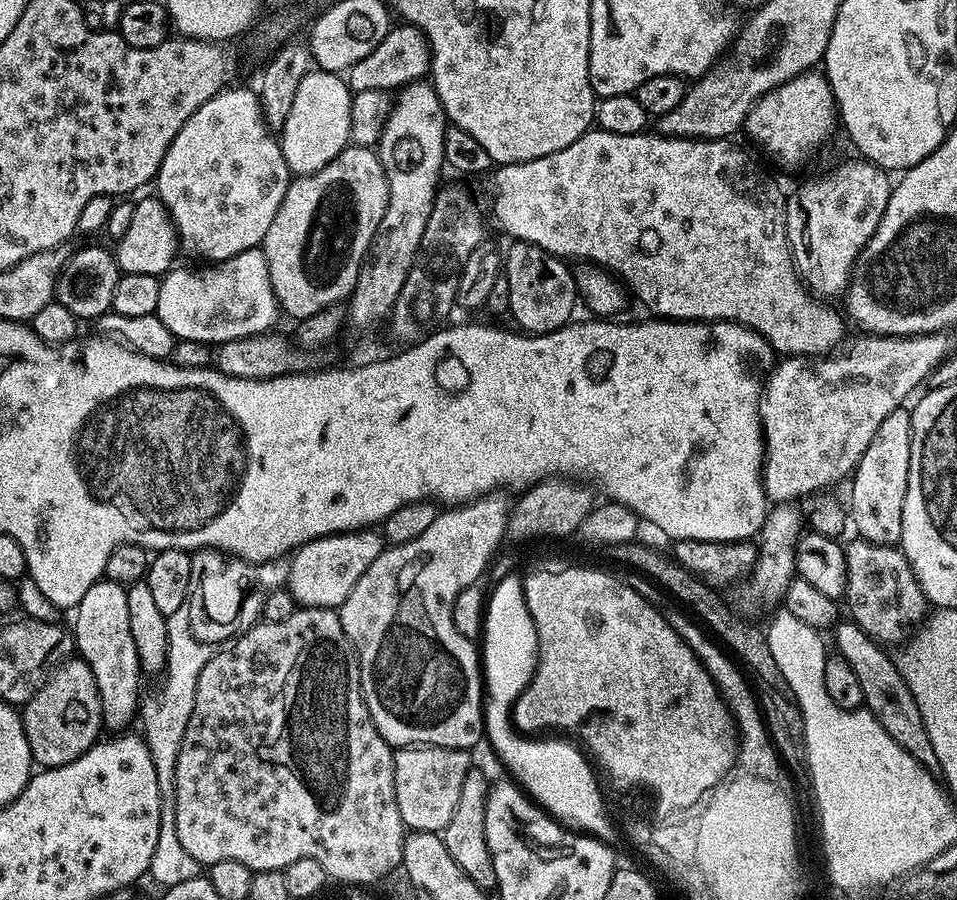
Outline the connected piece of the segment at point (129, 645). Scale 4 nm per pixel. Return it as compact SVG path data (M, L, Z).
M107 578L97 580L90 586L90 590L86 590L86 594L82 594L82 602L78 602L74 609L76 621L70 624L75 651L79 659L88 663L90 674L94 674L94 682L98 682L103 727L112 734L123 733L131 725L128 723L137 719L142 699L142 669L138 658L138 646L134 646L134 638L130 631L127 593L127 587L123 584L116 584Z

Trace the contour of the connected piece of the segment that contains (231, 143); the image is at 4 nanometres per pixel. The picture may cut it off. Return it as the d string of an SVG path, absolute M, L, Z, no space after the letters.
M236 87L222 88L190 114L174 142L170 142L154 177L155 195L164 203L176 227L179 251L197 256L200 262L219 262L242 254L242 250L261 247L290 183L286 158L279 139L264 120L259 95L253 89L251 92L248 88Z

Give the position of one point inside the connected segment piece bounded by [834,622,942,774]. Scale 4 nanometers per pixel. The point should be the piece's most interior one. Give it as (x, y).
(886, 695)

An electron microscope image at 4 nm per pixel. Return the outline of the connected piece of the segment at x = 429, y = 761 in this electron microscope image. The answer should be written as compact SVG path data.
M413 746L397 748L394 758L394 794L405 829L414 832L443 833L458 807L466 774L474 768L463 748Z

